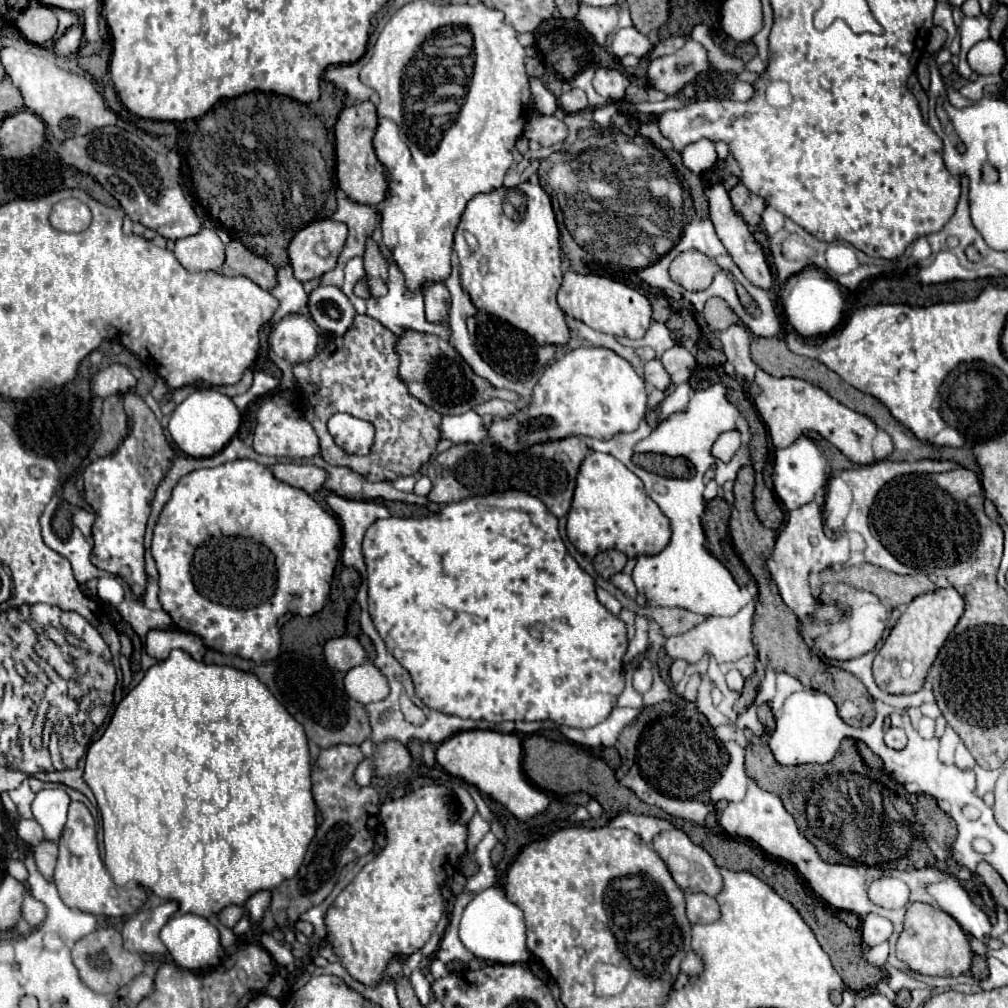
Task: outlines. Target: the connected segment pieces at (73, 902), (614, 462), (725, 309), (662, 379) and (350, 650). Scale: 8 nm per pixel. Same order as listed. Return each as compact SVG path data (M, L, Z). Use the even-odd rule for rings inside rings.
M70 803L68 809L68 821L58 841L58 861L54 869L54 883L58 887L60 899L80 911L88 911L92 915L110 915L110 917L122 917L136 911L134 905L130 905L130 899L146 901L146 891L140 885L126 885L120 887L112 881L110 873L106 871L100 853L98 853L98 841L96 841L96 827L90 811L82 803Z
M590 451L580 465L566 533L570 543L584 555L594 557L606 549L624 551L628 557L662 551L670 539L668 517L648 499L644 483L616 457Z
M712 297L706 301L704 317L712 331L722 331L724 327L730 327L730 319L738 319L734 313L730 313L728 303L720 297Z
M652 359L652 361L646 363L646 367L644 367L644 379L650 385L654 385L656 389L662 389L662 391L670 385L670 375L666 373L666 369L664 369L664 365L662 365L660 359Z
M336 637L336 639L326 641L324 657L332 669L348 671L348 669L364 663L366 653L356 637Z

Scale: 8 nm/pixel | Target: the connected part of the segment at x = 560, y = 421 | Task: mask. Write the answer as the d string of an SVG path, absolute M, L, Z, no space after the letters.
M578 347L566 353L562 359L552 361L552 365L546 367L544 375L534 387L532 403L508 419L492 421L488 435L492 437L492 441L500 443L504 451L518 453L524 447L528 447L528 443L540 443L540 439L562 439L568 435L610 439L616 433L630 433L640 425L640 421L644 419L644 413L646 413L646 383L636 373L636 369L612 349Z

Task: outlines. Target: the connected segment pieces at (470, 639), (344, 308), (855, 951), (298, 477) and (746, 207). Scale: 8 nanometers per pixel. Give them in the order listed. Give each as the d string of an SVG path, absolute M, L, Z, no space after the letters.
M506 491L500 495L448 503L440 513L430 515L427 519L404 517L380 519L372 523L372 527L366 531L362 551L368 565L368 603L370 603L372 621L376 623L376 629L380 631L388 651L412 675L416 695L426 707L464 719L484 719L484 721L550 719L554 723L568 727L592 727L596 723L602 723L616 707L616 701L622 695L626 683L626 675L622 673L622 657L628 651L626 623L618 615L610 613L596 599L594 579L584 573L584 569L576 563L574 557L570 557L558 533L558 519L552 513L548 513L548 509L544 507L544 503L540 503L540 499L520 491Z
M320 285L310 291L308 311L314 323L330 335L344 335L356 315L350 299L334 285Z
M814 907L812 913L816 913L816 921L810 921L810 929L814 931L814 935L818 937L822 949L828 953L832 965L836 967L838 975L842 977L842 981L852 989L864 989L868 985L876 985L882 977L886 977L886 971L880 967L870 965L864 957L862 957L862 933L850 929L844 921L840 921L838 917L834 917L832 913L826 913L822 907Z
M276 463L272 467L272 473L278 481L288 483L292 487L298 487L306 493L314 493L324 485L326 471L312 467L312 465L294 465L294 463Z
M738 183L730 191L730 199L732 199L734 207L744 215L744 219L746 219L746 223L750 227L758 227L760 225L760 213L764 211L764 199L760 199L752 191L748 191L742 183Z

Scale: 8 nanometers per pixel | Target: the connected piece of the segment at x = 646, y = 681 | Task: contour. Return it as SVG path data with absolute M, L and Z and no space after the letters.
M640 667L636 673L634 673L634 687L640 691L640 693L646 693L652 685L652 671L650 669L644 669Z

